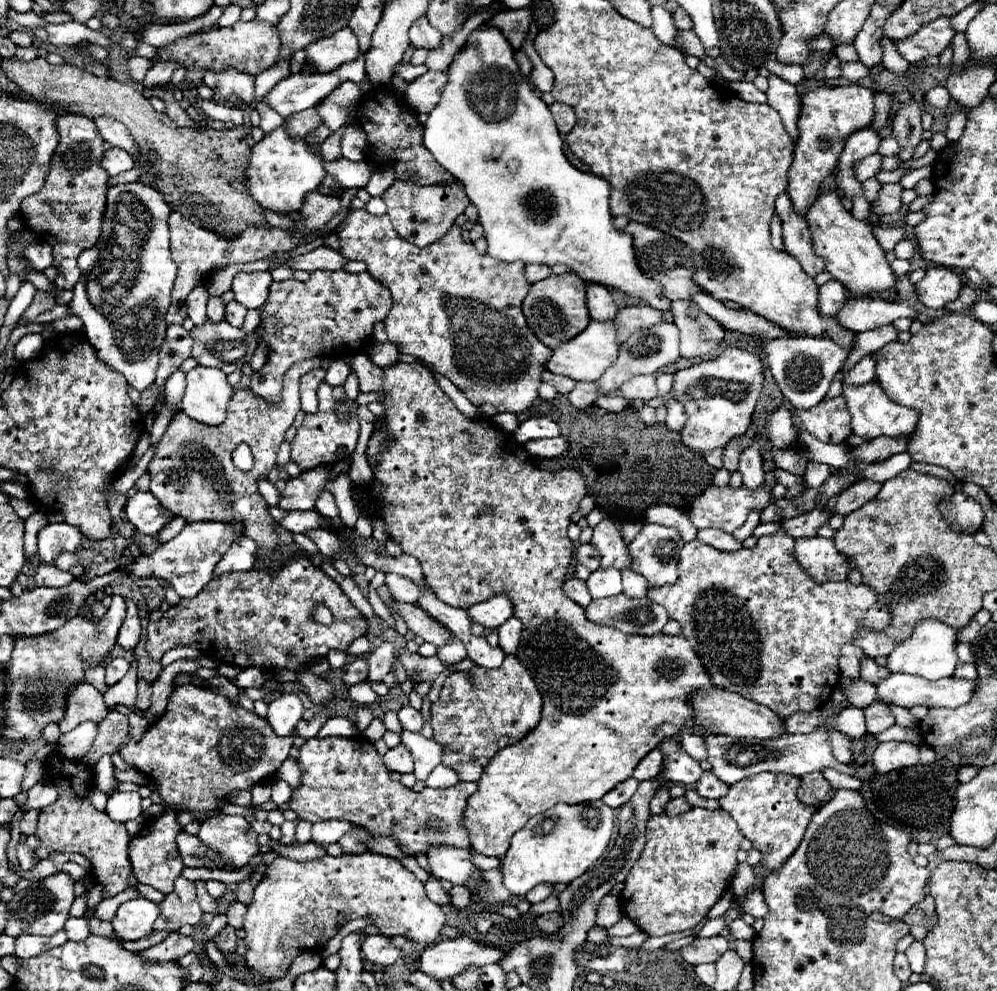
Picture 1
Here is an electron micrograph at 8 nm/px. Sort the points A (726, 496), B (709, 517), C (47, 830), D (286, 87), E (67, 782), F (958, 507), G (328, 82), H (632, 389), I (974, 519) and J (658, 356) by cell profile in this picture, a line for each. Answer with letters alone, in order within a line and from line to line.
A B
C E
D G
F I
H
J

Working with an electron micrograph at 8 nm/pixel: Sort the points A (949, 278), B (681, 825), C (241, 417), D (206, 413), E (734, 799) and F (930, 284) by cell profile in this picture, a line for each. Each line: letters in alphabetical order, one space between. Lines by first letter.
A F
B
C
D
E

